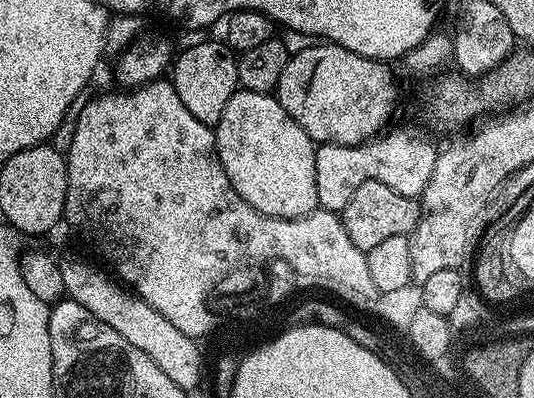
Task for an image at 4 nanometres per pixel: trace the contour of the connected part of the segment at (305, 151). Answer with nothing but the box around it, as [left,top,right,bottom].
[215,88,318,217]

